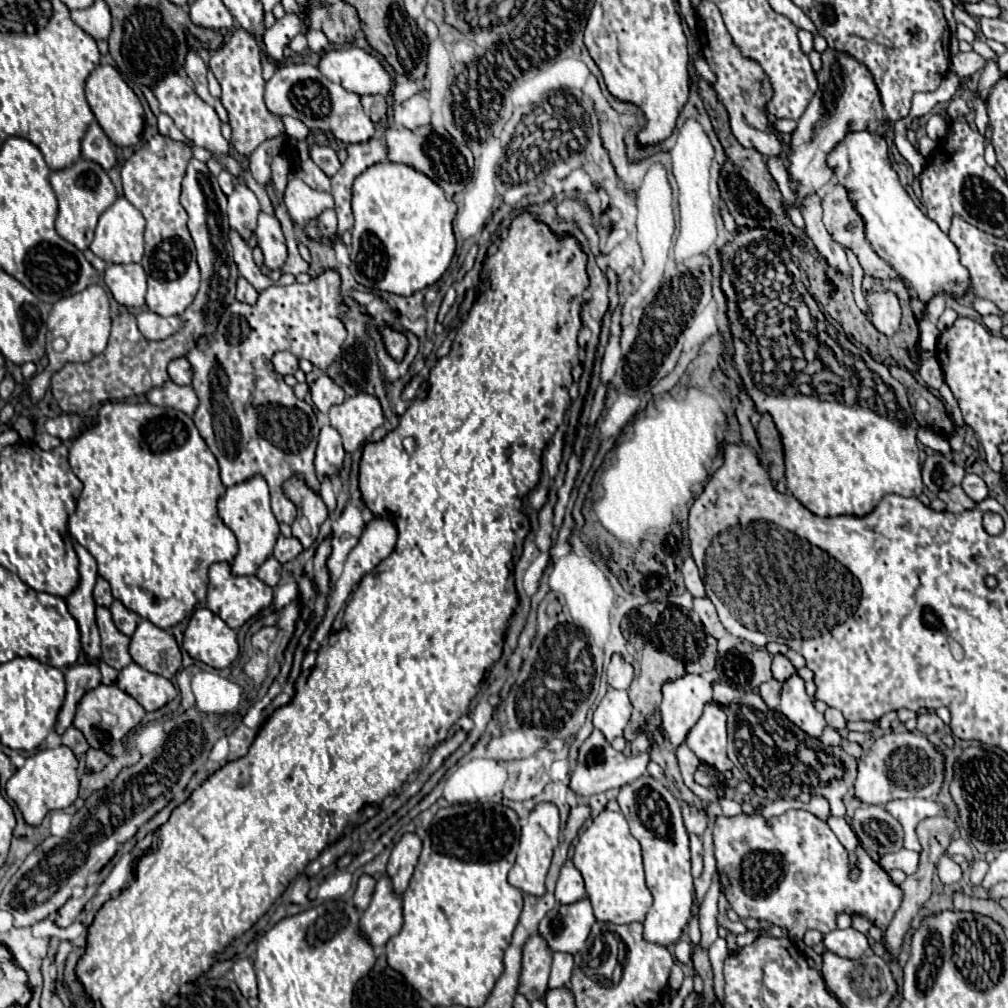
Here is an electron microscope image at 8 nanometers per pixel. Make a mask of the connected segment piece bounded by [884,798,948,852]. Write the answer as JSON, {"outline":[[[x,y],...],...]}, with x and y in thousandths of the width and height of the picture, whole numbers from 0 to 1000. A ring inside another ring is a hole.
{"outline":[[[901,792],[901,794],[885,794],[877,798],[877,802],[895,817],[897,821],[897,841],[913,845],[913,835],[909,829],[909,817],[921,810],[940,810],[937,798],[929,794],[917,792]]]}

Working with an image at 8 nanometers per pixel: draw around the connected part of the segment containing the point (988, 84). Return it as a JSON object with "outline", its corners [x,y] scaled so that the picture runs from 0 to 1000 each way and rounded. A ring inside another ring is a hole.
{"outline":[[[978,60],[978,65],[976,65],[976,69],[974,69],[974,73],[972,73],[972,81],[970,81],[970,89],[972,89],[976,101],[978,101],[978,97],[980,97],[980,89],[992,79],[992,75],[994,75],[994,73],[992,73],[988,62],[986,62],[986,60]]]}

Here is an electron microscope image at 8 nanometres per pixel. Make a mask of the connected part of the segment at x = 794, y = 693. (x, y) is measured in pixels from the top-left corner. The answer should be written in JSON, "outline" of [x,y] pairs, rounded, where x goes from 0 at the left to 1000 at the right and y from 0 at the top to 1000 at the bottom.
{"outline":[[[790,669],[786,673],[782,673],[782,677],[776,679],[774,706],[786,718],[790,718],[796,726],[800,726],[806,732],[813,732],[815,726],[817,726],[817,722],[819,722],[817,708],[813,708],[808,702],[806,694],[800,690],[798,675],[792,673]]]}

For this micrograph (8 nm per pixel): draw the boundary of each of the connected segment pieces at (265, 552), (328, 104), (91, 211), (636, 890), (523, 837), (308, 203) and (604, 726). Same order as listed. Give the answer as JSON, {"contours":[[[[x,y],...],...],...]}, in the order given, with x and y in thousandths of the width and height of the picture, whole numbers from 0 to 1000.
{"contours":[[[[254,472],[248,474],[246,478],[234,480],[224,484],[224,490],[216,498],[216,508],[222,520],[232,528],[236,534],[236,550],[230,558],[230,569],[232,571],[250,571],[254,565],[270,552],[272,540],[278,532],[276,518],[268,506],[268,490],[266,490],[266,480],[262,474]]],[[[276,63],[272,75],[264,81],[264,93],[262,93],[264,107],[274,115],[290,115],[300,119],[308,129],[327,131],[333,139],[341,143],[355,143],[365,141],[371,135],[371,123],[361,111],[357,103],[357,95],[351,91],[341,89],[337,83],[325,81],[313,69],[313,65],[308,63]]],[[[79,157],[71,165],[63,169],[56,169],[50,175],[50,183],[58,196],[58,214],[56,214],[56,230],[73,242],[77,248],[85,248],[93,236],[93,228],[97,222],[99,212],[113,202],[117,196],[115,187],[103,167],[91,159]]],[[[597,804],[575,827],[567,855],[579,869],[581,885],[583,891],[587,891],[587,901],[593,915],[639,915],[647,899],[647,887],[639,877],[635,835],[631,835],[631,831],[625,827],[623,815],[617,806]]],[[[546,796],[532,798],[532,802],[526,806],[524,813],[518,817],[516,827],[516,843],[512,849],[512,855],[504,867],[504,875],[526,889],[540,889],[542,887],[542,867],[548,855],[550,841],[554,839],[554,827],[556,827],[556,812],[554,802]]],[[[296,175],[288,177],[282,188],[282,200],[290,219],[297,225],[299,225],[299,218],[304,220],[308,216],[309,210],[312,214],[315,214],[319,206],[331,206],[329,202],[332,202],[327,191],[310,188]]],[[[603,683],[603,688],[597,692],[589,706],[589,722],[593,722],[603,736],[617,730],[619,720],[625,714],[625,694],[619,685]]]]}

